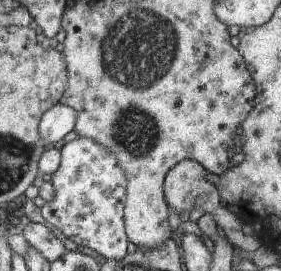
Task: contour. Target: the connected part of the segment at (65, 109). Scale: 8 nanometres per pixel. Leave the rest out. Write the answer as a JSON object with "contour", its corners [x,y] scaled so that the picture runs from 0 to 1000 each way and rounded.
{"contour":[[[224,376],[196,384],[189,399],[153,428],[142,480],[164,528],[210,528],[224,520],[253,483],[270,476],[278,410]]]}

